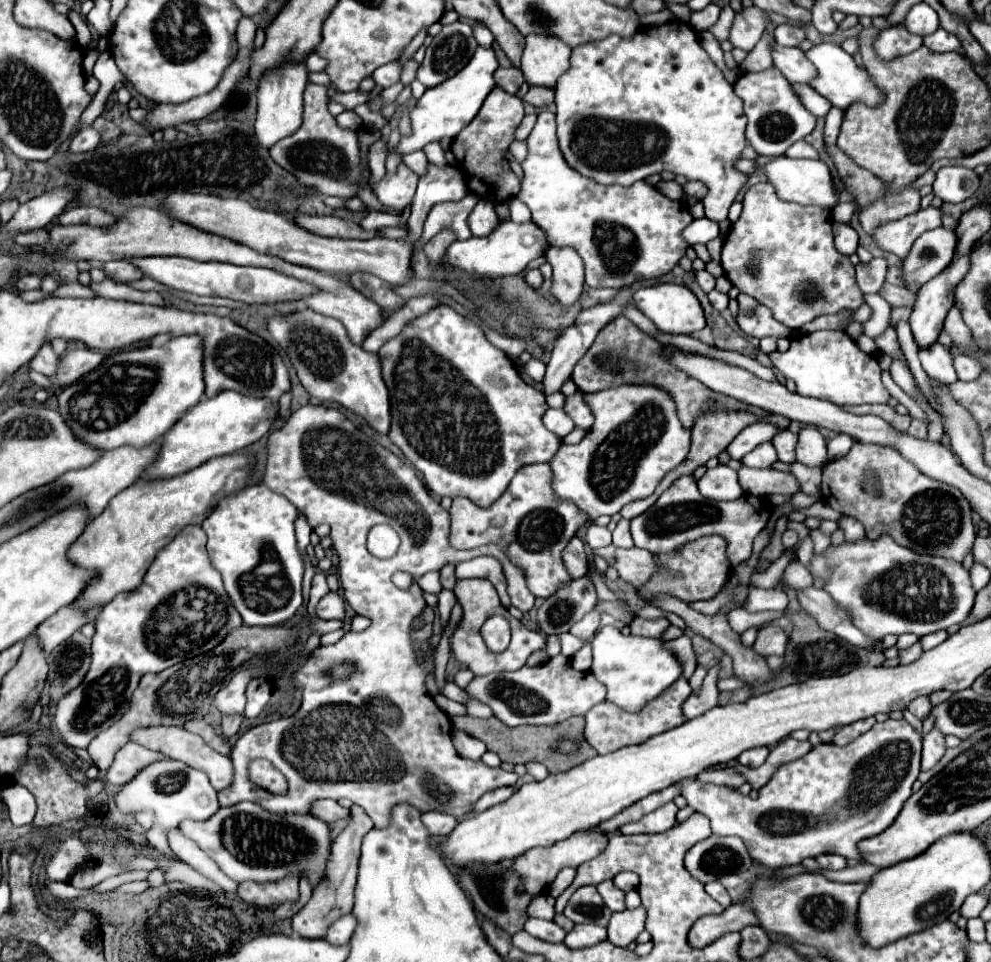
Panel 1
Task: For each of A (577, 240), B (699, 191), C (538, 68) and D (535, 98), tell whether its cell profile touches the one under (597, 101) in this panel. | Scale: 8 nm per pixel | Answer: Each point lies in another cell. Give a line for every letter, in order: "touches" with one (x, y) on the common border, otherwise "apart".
A: touches (579, 172)
B: touches (701, 182)
C: touches (566, 68)
D: touches (554, 96)

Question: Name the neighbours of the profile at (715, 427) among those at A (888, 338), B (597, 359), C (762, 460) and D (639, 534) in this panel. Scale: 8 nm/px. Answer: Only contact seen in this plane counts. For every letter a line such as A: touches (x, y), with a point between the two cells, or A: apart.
A: apart
B: touches (729, 409)
C: apart
D: touches (675, 480)

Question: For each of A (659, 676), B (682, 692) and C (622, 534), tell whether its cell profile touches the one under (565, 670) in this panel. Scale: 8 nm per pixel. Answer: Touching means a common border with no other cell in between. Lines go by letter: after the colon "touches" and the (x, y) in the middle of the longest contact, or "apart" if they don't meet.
A: touches (599, 682)
B: touches (594, 706)
C: apart

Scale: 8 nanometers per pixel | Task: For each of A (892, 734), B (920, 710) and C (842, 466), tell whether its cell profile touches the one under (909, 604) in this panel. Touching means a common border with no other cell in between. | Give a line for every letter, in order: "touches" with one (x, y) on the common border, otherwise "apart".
A: apart
B: apart
C: touches (913, 549)

